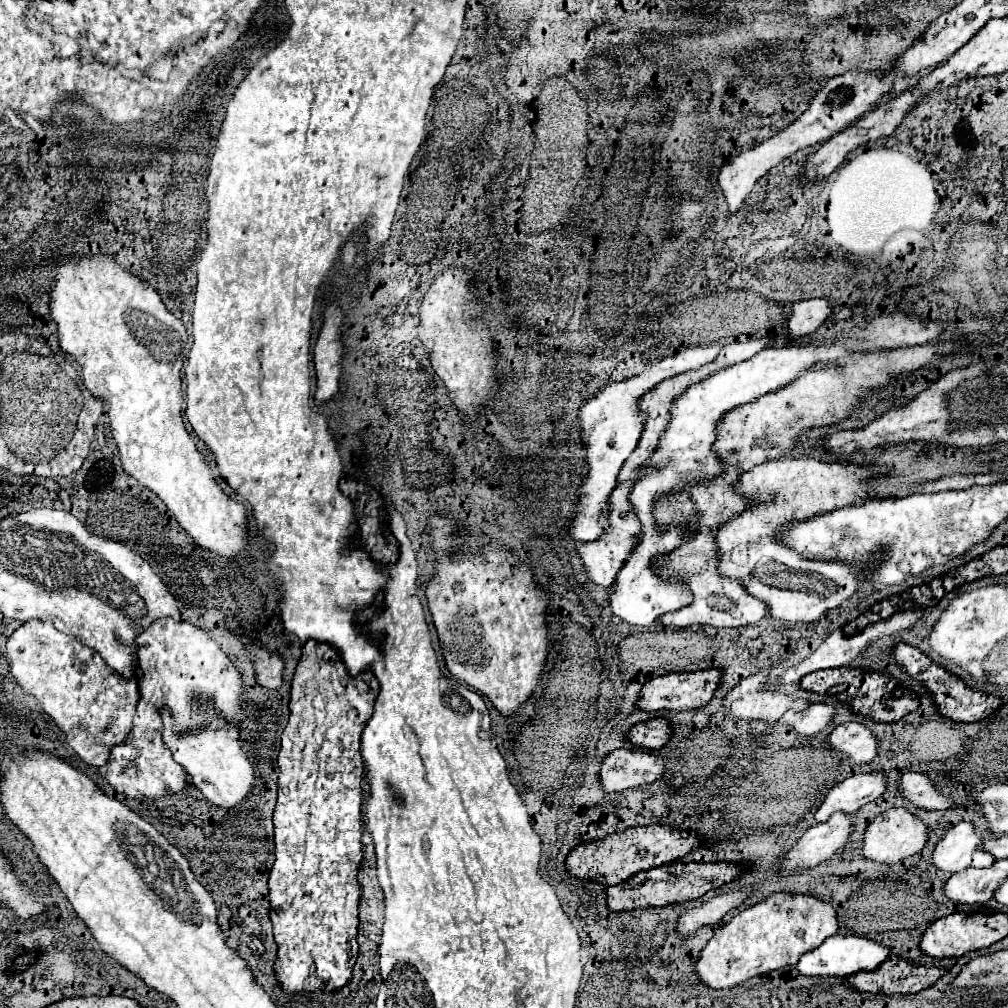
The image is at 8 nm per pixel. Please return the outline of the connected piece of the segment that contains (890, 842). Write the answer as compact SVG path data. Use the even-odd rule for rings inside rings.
M891 808L879 814L867 828L863 838L863 856L877 862L899 862L923 850L929 838L929 826L907 808Z

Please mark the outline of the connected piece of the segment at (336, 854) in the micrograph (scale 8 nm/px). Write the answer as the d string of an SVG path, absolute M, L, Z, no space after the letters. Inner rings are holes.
M307 640L303 644L303 656L297 664L295 678L291 684L291 702L289 702L289 722L283 730L281 738L281 750L279 750L279 798L273 814L275 824L275 864L269 874L269 918L273 924L273 936L277 942L277 960L275 960L275 976L281 986L281 990L289 994L297 992L337 992L341 990L349 980L353 972L353 964L357 960L357 906L361 900L361 886L357 882L357 872L363 860L363 844L361 844L361 778L363 778L363 758L361 758L361 732L367 720L373 714L373 702L379 694L379 682L373 676L371 670L365 670L363 674L351 676L339 656L339 652L325 642Z

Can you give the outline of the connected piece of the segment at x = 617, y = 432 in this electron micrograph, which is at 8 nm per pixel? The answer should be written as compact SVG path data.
M719 344L685 348L679 354L673 354L669 358L659 360L657 364L653 364L643 374L637 374L637 376L623 380L623 382L607 384L603 390L599 390L595 396L587 398L581 404L579 424L581 424L581 432L583 432L585 452L589 456L589 460L587 460L589 474L587 474L587 480L579 488L577 512L575 512L573 526L571 526L573 536L577 536L581 542L593 542L593 540L599 540L609 530L607 498L611 498L611 492L617 486L617 476L619 476L621 466L631 456L631 452L637 448L637 442L641 438L641 432L643 432L643 426L645 426L645 420L647 420L647 414L639 408L639 400L647 392L651 392L657 384L661 384L663 380L713 362L717 358L719 350L721 350Z

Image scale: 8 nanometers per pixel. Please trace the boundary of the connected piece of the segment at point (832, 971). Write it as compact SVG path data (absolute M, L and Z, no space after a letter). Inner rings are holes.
M835 934L829 936L813 952L803 954L803 958L797 964L797 970L803 976L851 976L861 970L877 970L887 958L889 958L889 948L877 940L855 934Z

